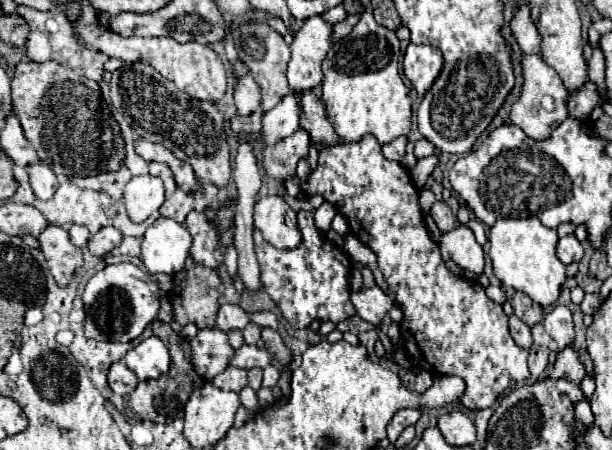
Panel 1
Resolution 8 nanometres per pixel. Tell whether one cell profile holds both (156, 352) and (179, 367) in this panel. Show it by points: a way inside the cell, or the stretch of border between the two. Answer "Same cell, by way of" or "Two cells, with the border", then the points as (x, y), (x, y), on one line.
Two cells, with the border (138, 382), (165, 376), (169, 370), (169, 350), (159, 337), (153, 336)

